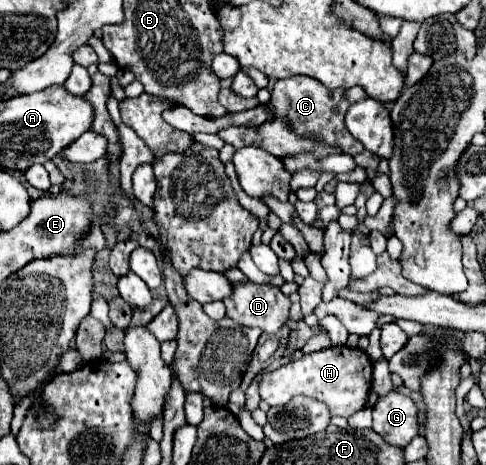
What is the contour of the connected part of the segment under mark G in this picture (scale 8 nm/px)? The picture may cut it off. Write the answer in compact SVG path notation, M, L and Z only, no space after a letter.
M390 391L374 405L372 429L388 439L388 443L406 447L420 431L416 403L404 393Z

